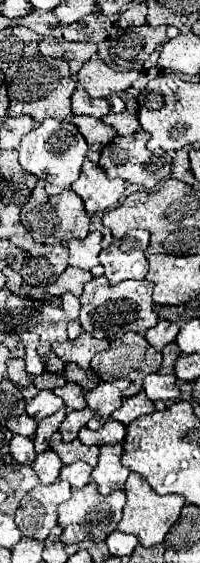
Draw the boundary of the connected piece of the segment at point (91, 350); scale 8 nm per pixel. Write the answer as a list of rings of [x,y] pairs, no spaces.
[[[81,333],[75,341],[53,343],[53,351],[57,357],[61,357],[65,363],[73,361],[83,369],[89,369],[93,355],[97,355],[99,351],[103,351],[107,347],[109,347],[107,339],[95,339],[89,333]]]

